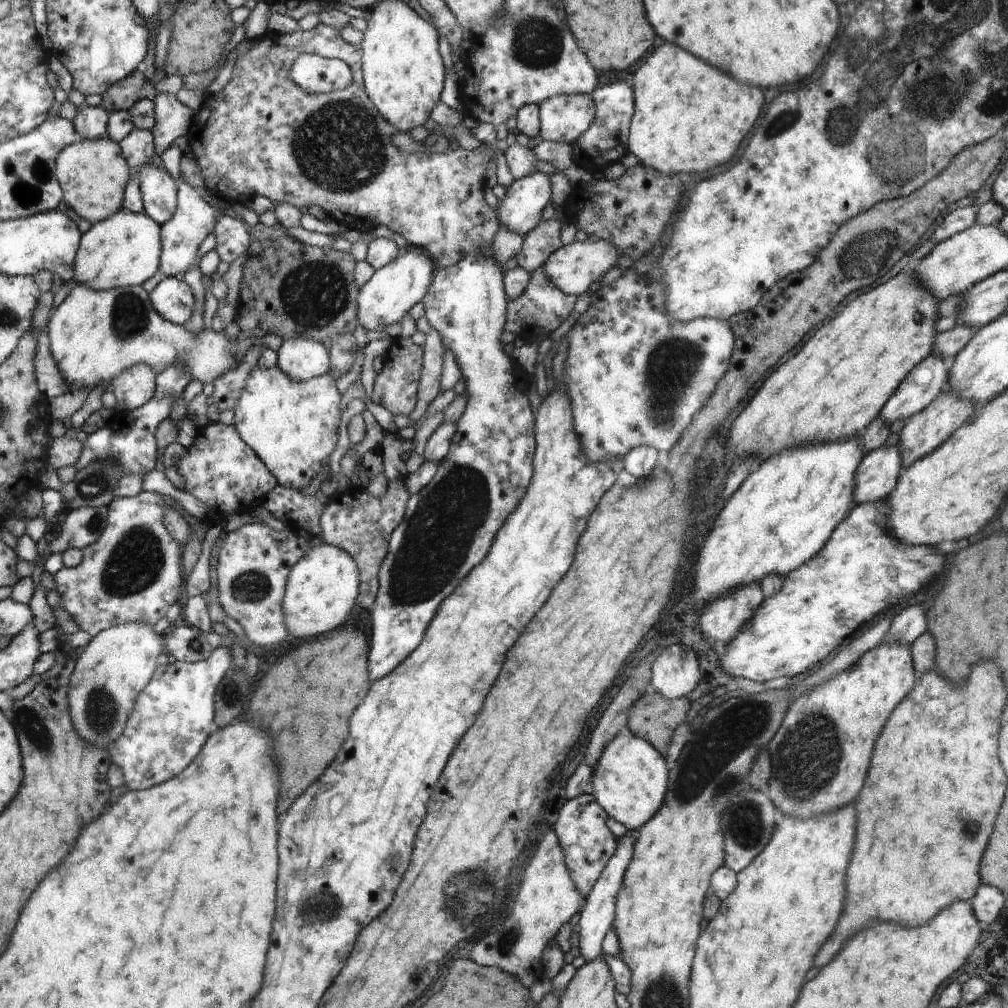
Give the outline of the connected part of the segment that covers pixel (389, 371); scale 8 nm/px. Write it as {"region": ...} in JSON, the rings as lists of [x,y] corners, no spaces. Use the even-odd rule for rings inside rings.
{"region":[[[394,337],[390,348],[378,361],[375,401],[393,415],[408,417],[416,406],[417,392],[423,364],[423,346],[416,345],[411,338]]]}

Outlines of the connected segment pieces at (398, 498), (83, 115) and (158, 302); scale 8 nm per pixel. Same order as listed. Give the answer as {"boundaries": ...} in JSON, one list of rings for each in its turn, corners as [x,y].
{"boundaries":[[[[407,476],[401,481],[389,482],[386,492],[378,497],[349,486],[344,492],[335,492],[330,496],[328,504],[323,508],[321,516],[323,542],[345,550],[357,561],[361,581],[357,603],[366,612],[373,607],[377,598],[381,564],[388,552],[389,540],[392,538],[393,532],[405,520],[405,508],[408,506],[410,497],[404,484],[406,478]]],[[[87,104],[80,106],[73,120],[77,133],[83,140],[97,141],[98,139],[110,139],[107,133],[109,112],[101,106],[89,107]]],[[[166,277],[150,292],[153,307],[166,320],[186,325],[195,312],[193,288],[183,278]]]]}

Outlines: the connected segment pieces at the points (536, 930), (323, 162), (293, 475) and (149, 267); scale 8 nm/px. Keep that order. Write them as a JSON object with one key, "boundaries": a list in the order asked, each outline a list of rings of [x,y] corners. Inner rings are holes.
{"boundaries":[[[[551,828],[538,844],[534,858],[526,868],[512,914],[508,916],[500,932],[492,932],[492,936],[484,940],[486,944],[474,944],[470,958],[478,960],[478,964],[498,966],[504,972],[510,972],[526,988],[530,988],[534,982],[544,977],[542,955],[550,938],[556,936],[562,924],[566,924],[574,914],[580,913],[583,906],[584,896],[573,883],[564,862],[561,843]]],[[[318,23],[310,30],[298,30],[294,33],[279,34],[277,32],[264,33],[256,39],[256,44],[250,48],[242,48],[239,56],[232,68],[231,79],[218,93],[208,96],[208,100],[201,105],[194,115],[193,124],[189,126],[187,137],[189,150],[195,156],[196,164],[203,174],[203,180],[208,186],[215,186],[216,194],[227,202],[239,202],[245,204],[251,194],[266,196],[276,203],[287,202],[296,208],[304,206],[320,206],[331,220],[334,220],[352,229],[370,231],[375,226],[387,226],[394,232],[398,232],[406,242],[412,247],[425,249],[440,269],[452,267],[460,263],[462,259],[479,251],[486,251],[493,244],[497,236],[500,224],[497,209],[492,208],[484,202],[484,176],[486,176],[486,164],[495,162],[495,152],[482,144],[476,151],[468,151],[462,148],[457,150],[447,149],[444,152],[413,152],[404,153],[396,148],[391,141],[394,134],[394,127],[377,111],[376,105],[369,99],[365,91],[365,82],[362,82],[362,71],[360,68],[360,43],[350,44],[345,42],[340,36],[339,30],[330,25]],[[301,53],[314,54],[328,59],[340,59],[346,62],[354,73],[354,80],[348,87],[333,93],[322,93],[321,95],[311,95],[303,90],[291,76],[292,66]]],[[[278,367],[256,369],[250,373],[244,392],[233,408],[235,416],[234,426],[246,444],[269,467],[269,471],[278,479],[280,486],[296,489],[310,486],[310,482],[322,470],[322,464],[330,458],[332,450],[336,448],[336,432],[340,422],[340,394],[336,390],[334,377],[329,373],[317,376],[309,381],[293,381]]],[[[122,208],[112,217],[82,232],[80,250],[73,266],[73,284],[97,291],[141,285],[160,269],[161,252],[161,225],[145,212],[133,213]]]]}

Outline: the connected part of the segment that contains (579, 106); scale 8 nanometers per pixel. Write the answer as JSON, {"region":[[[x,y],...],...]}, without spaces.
{"region":[[[556,95],[542,102],[539,108],[543,140],[571,146],[596,118],[596,104],[590,95]]]}

